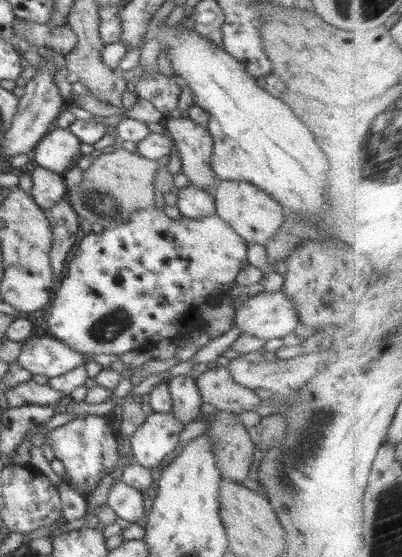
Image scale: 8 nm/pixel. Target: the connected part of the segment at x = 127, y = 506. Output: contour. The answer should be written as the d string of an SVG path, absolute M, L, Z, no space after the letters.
M118 477L110 488L106 503L118 518L132 524L137 523L147 512L143 508L143 492L123 483Z

